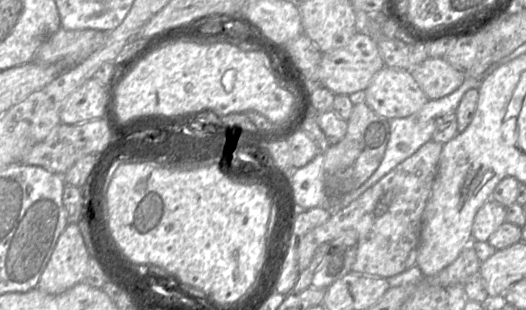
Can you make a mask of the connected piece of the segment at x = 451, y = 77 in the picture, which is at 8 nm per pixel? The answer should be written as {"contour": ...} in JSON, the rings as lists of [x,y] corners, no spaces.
{"contour":[[[428,57],[410,71],[428,100],[440,99],[451,94],[465,80],[465,72],[451,66],[444,58]]]}

